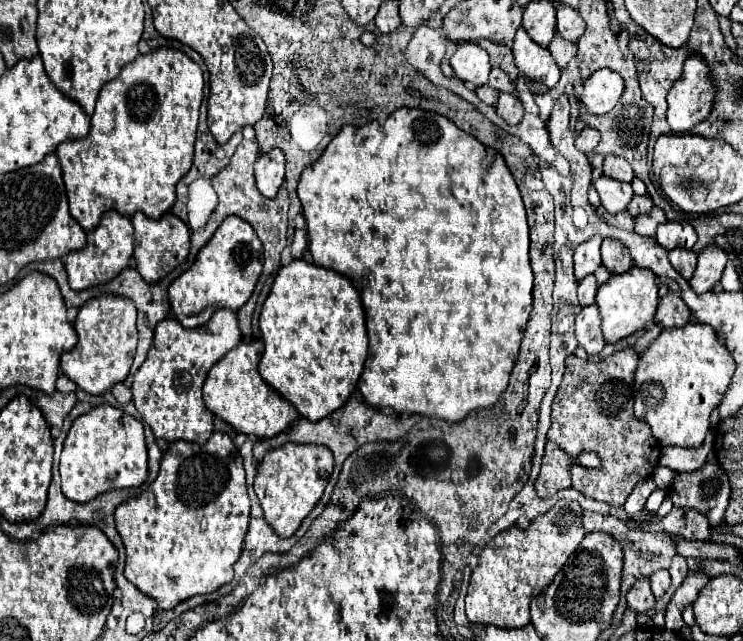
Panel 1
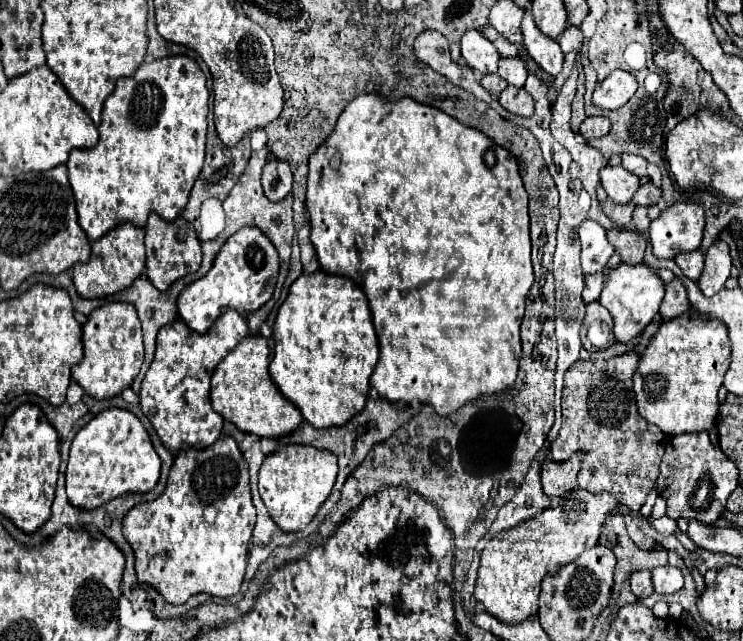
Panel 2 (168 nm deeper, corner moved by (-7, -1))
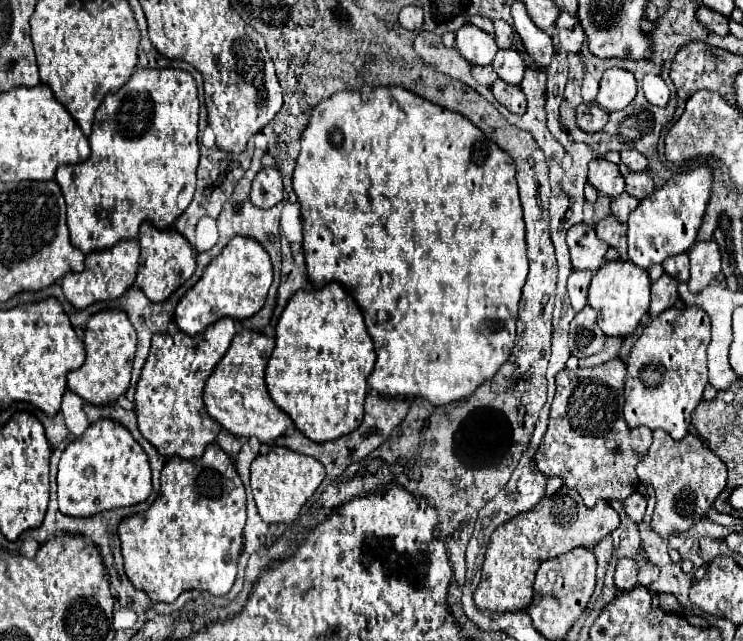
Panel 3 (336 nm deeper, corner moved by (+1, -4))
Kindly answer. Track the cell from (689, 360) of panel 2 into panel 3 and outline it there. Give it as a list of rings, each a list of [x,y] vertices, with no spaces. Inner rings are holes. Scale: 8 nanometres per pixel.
[[[671,307],[665,313],[657,315],[635,341],[627,361],[627,379],[625,379],[625,405],[623,417],[629,427],[645,425],[649,429],[663,429],[673,439],[681,439],[689,433],[691,411],[701,403],[703,389],[707,385],[707,345],[711,341],[709,317],[699,307]]]

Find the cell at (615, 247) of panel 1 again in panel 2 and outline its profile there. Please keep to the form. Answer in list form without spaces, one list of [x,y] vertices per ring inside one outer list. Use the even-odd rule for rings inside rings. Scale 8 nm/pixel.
[[[611,230],[607,232],[607,240],[619,252],[621,260],[629,266],[637,266],[643,262],[645,246],[647,246],[647,236],[635,230]]]

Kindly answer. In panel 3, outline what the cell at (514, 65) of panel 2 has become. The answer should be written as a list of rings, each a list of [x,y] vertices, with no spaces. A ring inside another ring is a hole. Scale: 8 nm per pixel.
[[[499,49],[493,59],[493,67],[497,75],[511,85],[519,85],[525,73],[525,63],[515,49]]]

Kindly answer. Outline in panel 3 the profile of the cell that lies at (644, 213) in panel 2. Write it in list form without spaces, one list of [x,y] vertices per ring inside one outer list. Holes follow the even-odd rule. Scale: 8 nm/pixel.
[[[621,193],[617,199],[611,201],[611,213],[619,219],[619,221],[627,221],[629,213],[639,205],[639,201],[635,197],[629,197],[627,193]]]

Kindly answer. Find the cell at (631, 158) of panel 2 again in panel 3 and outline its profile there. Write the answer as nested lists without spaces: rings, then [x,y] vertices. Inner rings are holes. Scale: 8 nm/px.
[[[635,149],[621,151],[621,163],[625,163],[631,171],[643,171],[643,169],[647,169],[647,157],[643,153],[637,153]]]

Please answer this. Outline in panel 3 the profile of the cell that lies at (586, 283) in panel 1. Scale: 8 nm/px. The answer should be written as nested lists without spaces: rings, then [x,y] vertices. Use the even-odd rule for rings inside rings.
[[[573,271],[569,275],[567,293],[569,293],[575,313],[579,313],[587,305],[587,289],[589,289],[591,277],[593,277],[593,273],[589,273],[589,271]]]

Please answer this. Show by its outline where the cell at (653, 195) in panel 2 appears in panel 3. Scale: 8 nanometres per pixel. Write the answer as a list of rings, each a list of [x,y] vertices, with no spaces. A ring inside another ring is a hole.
[[[637,171],[637,173],[629,173],[625,177],[627,181],[627,193],[635,199],[645,199],[649,197],[653,191],[655,191],[655,185],[653,185],[653,177],[649,175],[649,171]]]

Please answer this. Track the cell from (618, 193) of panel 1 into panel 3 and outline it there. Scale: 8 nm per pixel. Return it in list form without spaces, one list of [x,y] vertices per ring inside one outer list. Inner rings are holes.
[[[603,157],[589,163],[589,183],[609,197],[619,197],[625,191],[625,179],[619,167]]]

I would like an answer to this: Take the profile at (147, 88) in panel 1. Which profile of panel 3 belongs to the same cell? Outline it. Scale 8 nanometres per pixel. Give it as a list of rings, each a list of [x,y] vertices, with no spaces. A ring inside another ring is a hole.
[[[137,69],[125,87],[105,97],[95,113],[93,133],[89,137],[89,159],[77,165],[61,165],[55,177],[67,203],[71,243],[79,251],[87,255],[109,249],[117,241],[135,239],[143,221],[149,221],[157,229],[169,229],[177,221],[195,193],[195,171],[199,165],[197,115],[199,99],[195,79],[177,69]]]

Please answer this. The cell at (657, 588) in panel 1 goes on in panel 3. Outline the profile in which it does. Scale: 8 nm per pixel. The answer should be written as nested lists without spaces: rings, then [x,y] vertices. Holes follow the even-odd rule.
[[[647,563],[639,569],[639,585],[647,587],[647,589],[651,589],[651,585],[657,581],[657,577],[659,577],[659,567],[653,563]]]

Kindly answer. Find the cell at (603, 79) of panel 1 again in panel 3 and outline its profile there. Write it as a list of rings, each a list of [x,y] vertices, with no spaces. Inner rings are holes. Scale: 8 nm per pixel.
[[[613,67],[607,69],[601,79],[597,103],[607,111],[625,109],[633,101],[635,93],[637,93],[637,83],[633,73]]]

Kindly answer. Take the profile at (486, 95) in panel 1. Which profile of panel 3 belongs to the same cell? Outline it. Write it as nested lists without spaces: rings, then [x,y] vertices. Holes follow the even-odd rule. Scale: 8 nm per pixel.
[[[473,65],[471,71],[473,71],[473,77],[475,77],[479,83],[483,83],[483,85],[493,85],[493,81],[497,79],[497,73],[495,73],[493,65],[485,65],[485,67]]]

